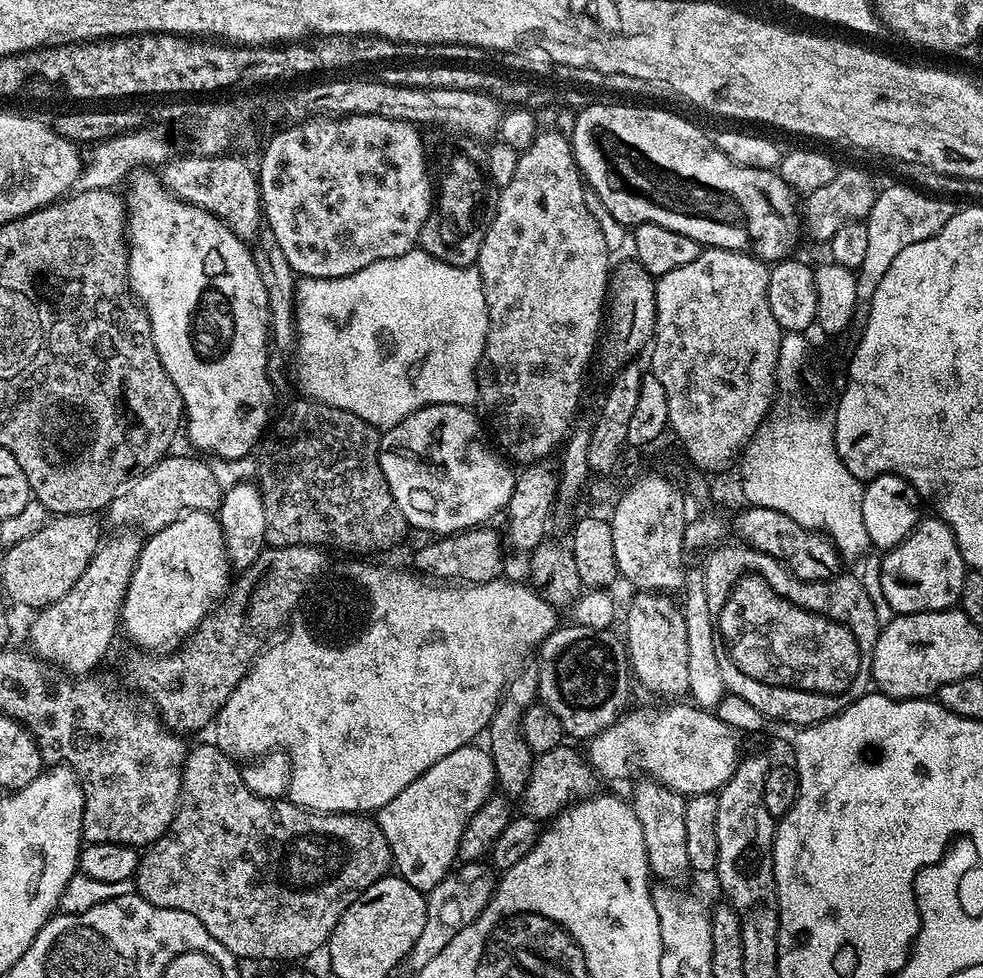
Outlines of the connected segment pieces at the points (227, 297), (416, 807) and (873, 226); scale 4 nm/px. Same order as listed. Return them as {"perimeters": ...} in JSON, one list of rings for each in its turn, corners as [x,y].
{"perimeters":[[[[147,167],[136,169],[126,180],[126,211],[128,214],[128,226],[126,239],[128,242],[128,283],[133,296],[146,309],[152,327],[152,341],[158,350],[158,358],[170,374],[174,386],[178,386],[178,394],[184,403],[184,415],[186,417],[186,432],[188,428],[188,440],[196,449],[204,454],[222,459],[242,458],[251,453],[259,445],[266,429],[270,424],[272,412],[272,380],[268,377],[268,348],[270,349],[270,325],[268,322],[268,299],[266,298],[266,286],[262,286],[262,274],[255,265],[253,249],[245,241],[230,230],[214,214],[202,210],[185,200],[179,200],[170,189],[164,187],[163,179],[156,176],[155,171]]],[[[471,743],[464,748],[454,750],[454,754],[446,754],[446,758],[434,762],[430,770],[414,778],[414,782],[410,782],[410,786],[406,786],[402,794],[390,798],[390,802],[386,802],[386,806],[382,806],[375,813],[374,819],[380,825],[382,834],[392,851],[395,871],[406,882],[410,882],[410,886],[425,894],[432,892],[434,886],[438,886],[438,882],[442,882],[442,878],[447,876],[453,865],[457,863],[456,851],[460,845],[462,830],[466,830],[470,818],[474,818],[474,814],[494,794],[494,789],[497,787],[492,755],[488,753],[487,747],[476,747],[475,743]]],[[[892,184],[877,193],[874,206],[864,220],[867,226],[866,253],[865,261],[856,272],[857,306],[850,325],[853,331],[863,331],[869,322],[867,303],[872,300],[874,290],[890,268],[890,263],[894,262],[894,258],[908,246],[933,237],[942,230],[942,226],[950,220],[955,211],[956,206],[952,203],[934,196],[925,196],[924,193],[902,184]]]]}

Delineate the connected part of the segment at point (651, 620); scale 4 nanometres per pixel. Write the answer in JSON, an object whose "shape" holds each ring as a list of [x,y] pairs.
{"shape":[[[637,591],[637,596],[628,604],[628,617],[624,624],[628,627],[626,647],[628,662],[633,677],[640,679],[644,688],[657,692],[660,696],[680,698],[688,691],[686,622],[681,605],[671,600],[671,595],[663,591]]]}

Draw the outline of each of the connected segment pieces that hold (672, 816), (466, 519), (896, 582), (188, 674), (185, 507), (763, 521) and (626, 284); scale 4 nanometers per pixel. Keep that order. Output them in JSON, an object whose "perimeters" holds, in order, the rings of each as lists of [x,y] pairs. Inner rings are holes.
{"perimeters":[[[[641,779],[641,784],[630,795],[632,809],[642,822],[642,838],[646,842],[648,871],[657,881],[676,886],[690,876],[690,858],[686,858],[685,797],[655,780]]],[[[431,404],[410,414],[398,422],[398,426],[387,429],[381,435],[382,474],[386,474],[386,482],[394,494],[394,502],[398,502],[398,510],[402,510],[413,529],[436,532],[432,534],[455,534],[466,528],[487,525],[491,516],[496,516],[499,512],[501,515],[507,509],[516,485],[517,473],[495,447],[492,449],[488,445],[484,428],[476,421],[472,411],[471,407],[463,408],[457,404]]],[[[939,518],[921,519],[916,529],[898,546],[883,553],[884,561],[880,564],[880,592],[884,600],[896,614],[914,614],[915,612],[937,612],[943,608],[959,605],[964,589],[966,565],[958,550],[958,542],[945,520]]],[[[295,544],[281,548],[265,547],[258,558],[235,577],[226,595],[209,612],[204,621],[189,632],[188,639],[173,652],[163,654],[136,654],[128,660],[128,680],[135,691],[152,701],[161,720],[177,734],[196,732],[213,723],[222,706],[230,698],[238,682],[248,672],[253,660],[264,651],[266,645],[277,635],[276,631],[292,616],[292,611],[300,604],[304,595],[309,595],[308,587],[312,579],[324,568],[323,547],[315,544]]],[[[169,454],[161,463],[154,465],[141,476],[133,476],[106,509],[106,515],[113,524],[113,529],[120,530],[127,526],[141,533],[151,534],[162,530],[165,524],[170,523],[174,519],[173,513],[219,513],[224,488],[219,480],[214,478],[209,461],[199,455],[196,456]],[[164,504],[168,508],[173,508],[173,513],[164,512]]],[[[744,506],[736,520],[734,516],[734,532],[735,528],[747,547],[772,556],[800,580],[828,580],[841,571],[842,557],[833,541],[826,534],[794,522],[782,510]]],[[[629,258],[615,265],[610,276],[610,305],[606,310],[606,335],[602,340],[604,360],[612,370],[635,361],[640,351],[647,349],[656,332],[656,280],[639,260]]]]}

